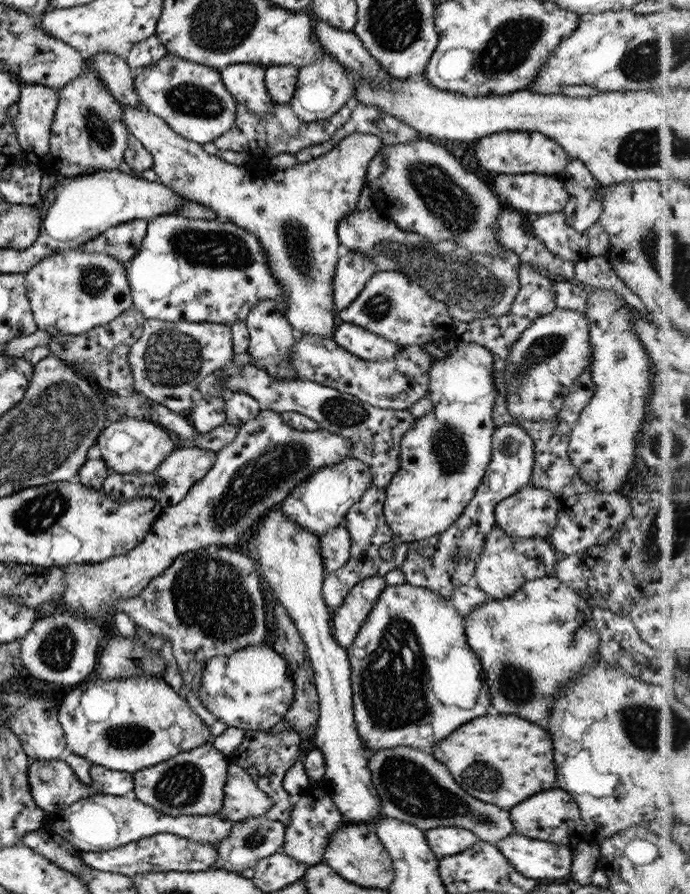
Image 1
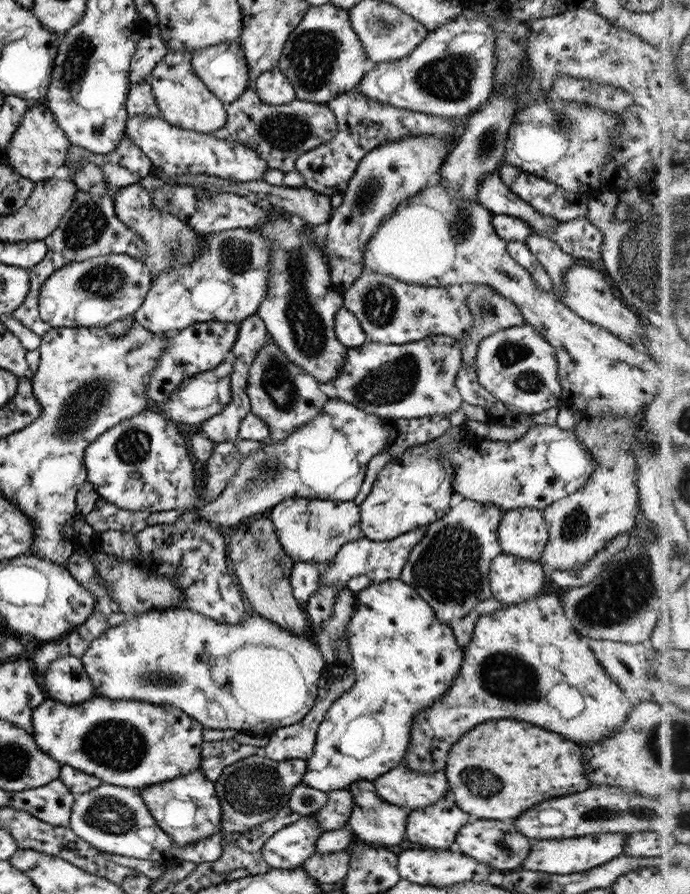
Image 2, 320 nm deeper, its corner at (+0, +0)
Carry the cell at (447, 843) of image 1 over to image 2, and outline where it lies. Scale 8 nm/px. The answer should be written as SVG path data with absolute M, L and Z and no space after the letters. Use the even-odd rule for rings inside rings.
M445 793L433 804L407 812L404 834L409 842L421 844L425 849L452 850L457 830L467 821L471 821L471 817L459 810L453 800L449 799L449 794Z

